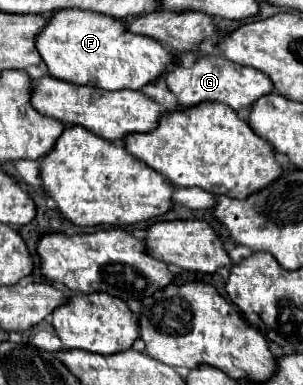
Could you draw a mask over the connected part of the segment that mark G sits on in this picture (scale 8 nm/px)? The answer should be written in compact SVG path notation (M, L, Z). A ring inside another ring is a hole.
M199 57L199 61L191 67L173 67L167 75L167 85L171 89L171 93L177 95L177 99L185 105L185 107L195 107L199 103L225 103L229 107L233 107L235 111L249 111L253 107L253 103L257 99L261 99L261 95L267 93L275 93L273 81L253 69L253 67L243 67L237 65L225 57Z

